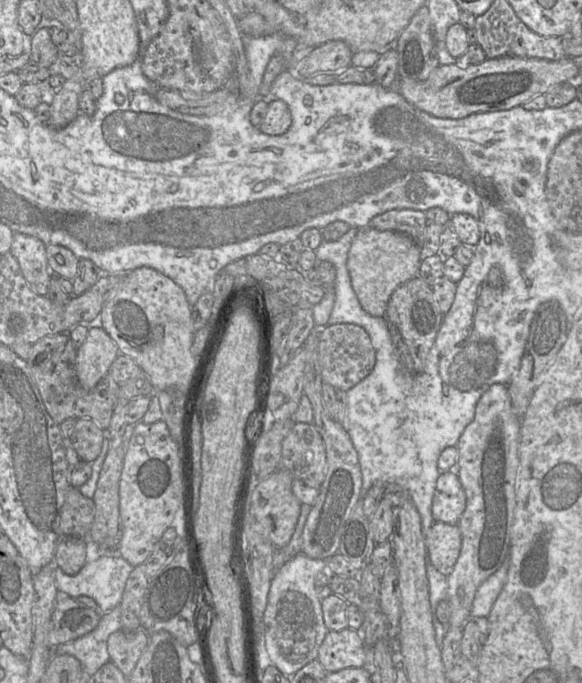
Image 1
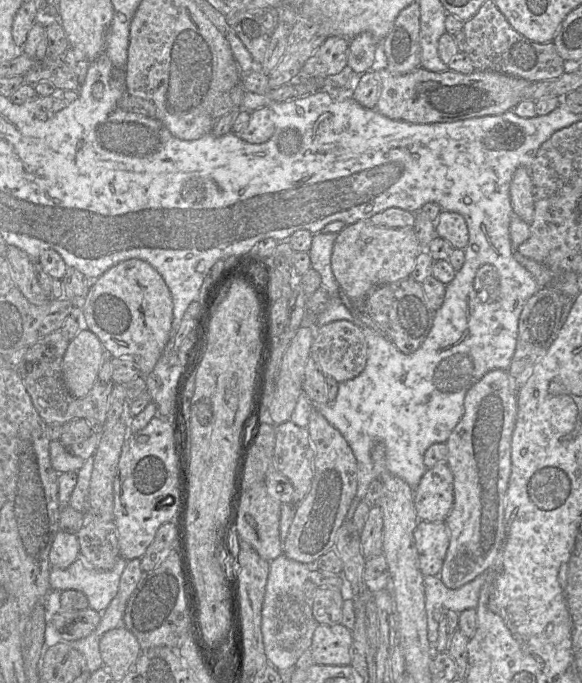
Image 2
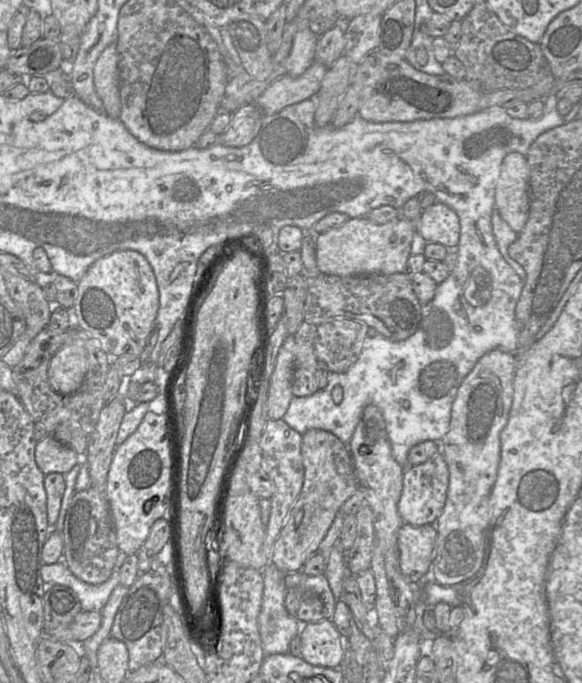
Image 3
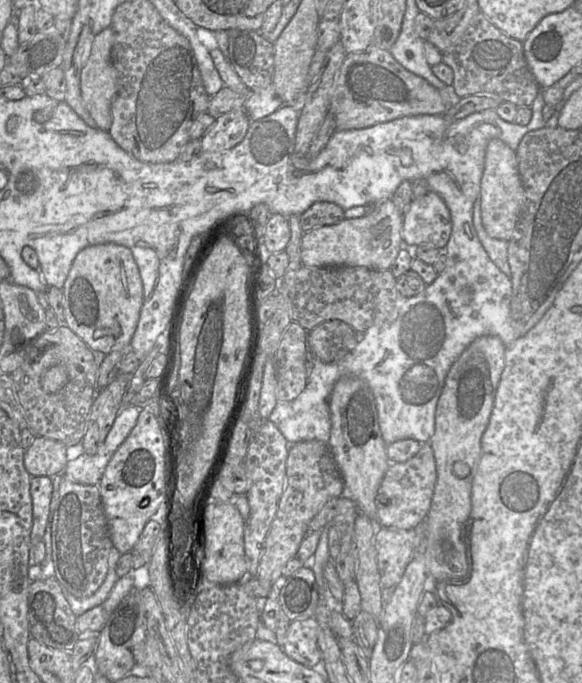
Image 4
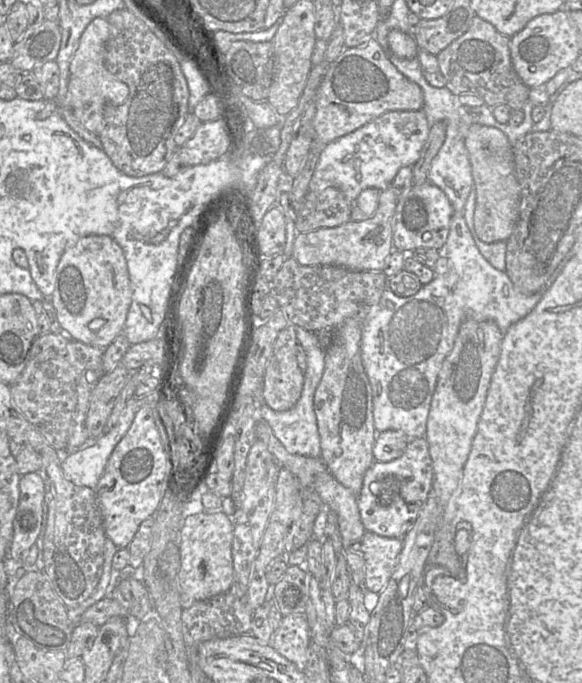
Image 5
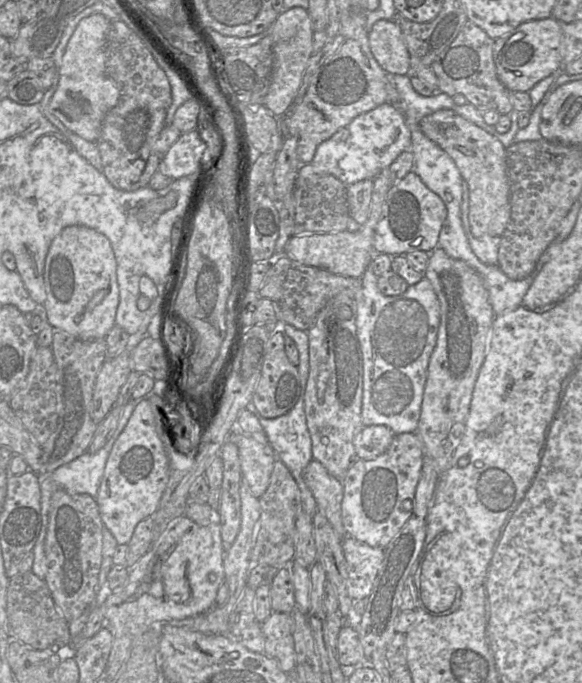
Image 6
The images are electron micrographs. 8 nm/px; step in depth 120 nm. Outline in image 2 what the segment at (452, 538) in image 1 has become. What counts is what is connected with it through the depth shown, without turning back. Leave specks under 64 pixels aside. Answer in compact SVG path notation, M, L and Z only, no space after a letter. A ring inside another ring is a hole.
M420 520L413 535L422 574L439 575L449 546L449 528L445 522Z

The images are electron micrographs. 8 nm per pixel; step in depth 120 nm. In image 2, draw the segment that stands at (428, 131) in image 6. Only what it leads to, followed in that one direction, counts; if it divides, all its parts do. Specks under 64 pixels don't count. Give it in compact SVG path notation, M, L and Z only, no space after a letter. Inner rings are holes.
M519 167L514 172L510 184L510 200L514 214L530 225L534 215L534 198L529 167Z

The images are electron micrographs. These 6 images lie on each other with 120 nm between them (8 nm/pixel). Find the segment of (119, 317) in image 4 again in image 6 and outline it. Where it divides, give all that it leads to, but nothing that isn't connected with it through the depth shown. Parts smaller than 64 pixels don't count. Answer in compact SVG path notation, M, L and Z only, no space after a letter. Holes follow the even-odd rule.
M74 225L64 228L51 242L44 267L46 300L43 303L47 322L54 329L64 331L82 340L105 339L115 326L115 316L119 304L117 263L109 239L91 228Z

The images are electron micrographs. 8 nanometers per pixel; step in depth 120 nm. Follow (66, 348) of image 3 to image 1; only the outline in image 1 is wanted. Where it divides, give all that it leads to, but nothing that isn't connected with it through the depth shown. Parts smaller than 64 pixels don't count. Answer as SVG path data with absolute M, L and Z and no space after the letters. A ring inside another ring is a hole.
M89 328L84 343L77 349L75 361L80 386L85 390L93 389L110 372L119 354L117 344L103 328Z

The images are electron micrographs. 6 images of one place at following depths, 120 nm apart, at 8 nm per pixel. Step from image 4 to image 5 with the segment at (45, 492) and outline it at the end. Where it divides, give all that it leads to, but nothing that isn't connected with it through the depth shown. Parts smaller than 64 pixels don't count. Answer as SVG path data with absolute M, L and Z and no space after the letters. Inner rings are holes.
M37 472L22 475L19 481L19 504L13 521L13 537L8 550L8 558L22 561L22 566L29 549L35 544L41 530L43 501L45 495L44 481Z

